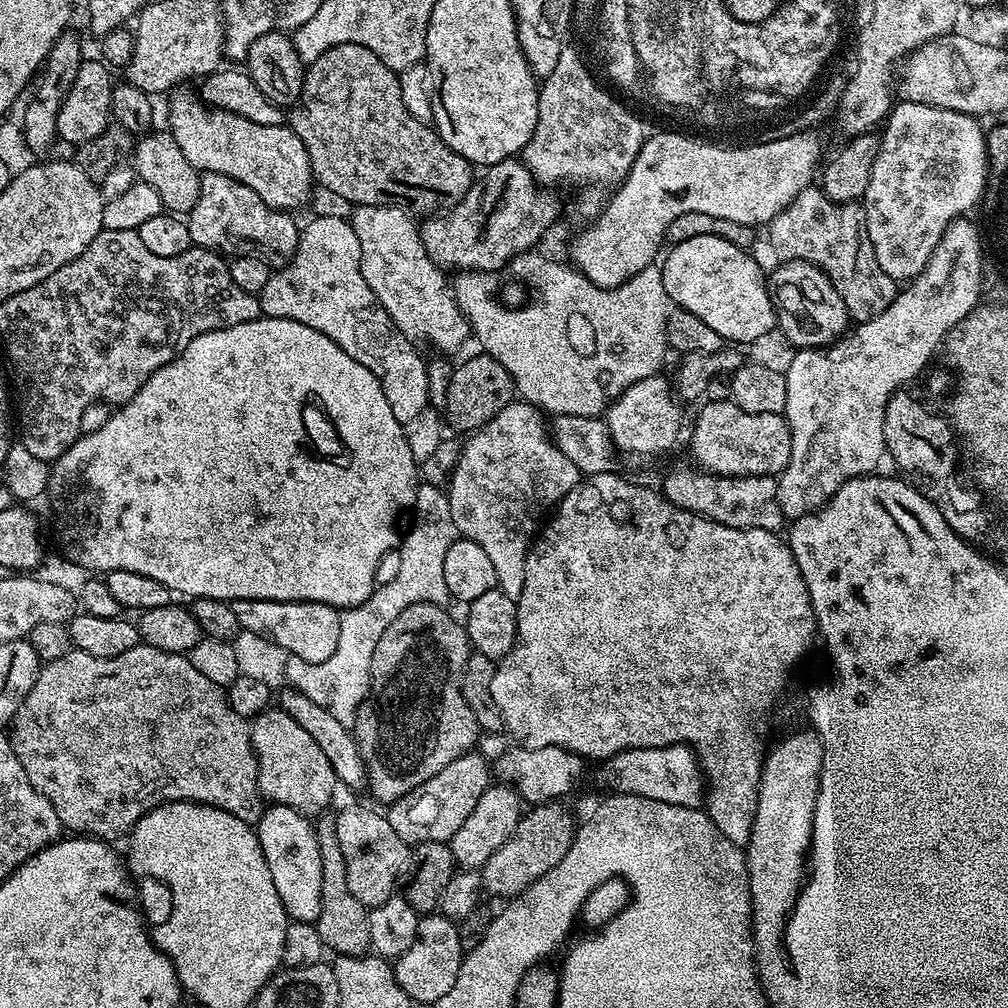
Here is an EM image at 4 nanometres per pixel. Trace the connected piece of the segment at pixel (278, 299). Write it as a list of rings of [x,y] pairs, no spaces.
[[[313,215],[307,225],[303,225],[300,241],[296,247],[296,255],[287,264],[277,267],[273,271],[270,282],[262,286],[258,293],[260,310],[264,316],[282,318],[302,322],[302,326],[310,326],[326,338],[333,340],[354,362],[362,362],[374,378],[382,386],[382,394],[386,394],[386,402],[390,402],[390,411],[394,418],[405,426],[411,425],[411,420],[416,420],[429,407],[427,374],[425,361],[404,360],[405,341],[394,337],[394,325],[388,319],[386,310],[374,302],[370,286],[366,286],[366,278],[362,278],[360,259],[362,246],[358,246],[358,234],[354,234],[351,223],[342,217],[320,217]]]

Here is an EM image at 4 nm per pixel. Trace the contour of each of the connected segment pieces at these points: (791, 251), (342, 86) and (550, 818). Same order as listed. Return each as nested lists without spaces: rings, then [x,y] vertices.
[[[819,186],[803,188],[802,191],[800,191],[799,194],[797,194],[797,196],[795,196],[795,198],[793,198],[793,200],[791,200],[790,203],[788,203],[786,207],[770,221],[766,228],[766,237],[768,241],[773,244],[775,250],[777,250],[777,254],[781,261],[805,260],[806,262],[810,262],[814,266],[821,268],[821,270],[830,278],[834,290],[838,290],[838,294],[842,298],[842,302],[848,311],[848,315],[853,321],[863,322],[870,318],[874,318],[878,314],[882,314],[882,310],[886,310],[886,306],[890,306],[890,302],[894,302],[894,298],[898,291],[898,284],[897,281],[890,278],[890,274],[886,274],[886,270],[882,270],[882,266],[878,266],[878,258],[874,258],[874,246],[870,242],[870,234],[866,230],[866,214],[864,213],[863,203],[835,204],[834,201],[824,193],[823,188]]]
[[[339,44],[326,50],[326,54],[322,54],[317,60],[313,60],[307,65],[300,97],[290,108],[290,127],[294,135],[302,138],[302,146],[306,146],[306,154],[310,158],[315,183],[321,188],[342,194],[342,197],[348,199],[353,206],[362,204],[399,205],[404,202],[400,200],[409,200],[412,204],[441,204],[441,209],[447,210],[453,204],[459,204],[474,183],[473,165],[469,164],[466,158],[462,158],[462,154],[450,150],[450,146],[446,146],[446,142],[442,142],[442,138],[431,123],[414,118],[414,114],[410,114],[410,110],[406,110],[406,106],[402,102],[399,75],[390,66],[386,66],[386,62],[382,62],[382,58],[378,58],[378,54],[374,54],[374,50],[366,50],[366,46]]]
[[[560,802],[537,804],[521,815],[514,834],[510,834],[510,838],[506,838],[506,842],[502,842],[502,846],[498,846],[498,850],[494,850],[494,854],[490,854],[490,858],[483,866],[483,891],[487,895],[489,892],[492,896],[511,898],[522,894],[522,890],[526,890],[532,883],[538,882],[538,878],[542,878],[542,874],[546,874],[546,870],[554,870],[554,866],[564,862],[566,852],[570,850],[572,840],[576,836],[578,824],[577,821],[572,821],[571,814],[562,805],[563,803]]]

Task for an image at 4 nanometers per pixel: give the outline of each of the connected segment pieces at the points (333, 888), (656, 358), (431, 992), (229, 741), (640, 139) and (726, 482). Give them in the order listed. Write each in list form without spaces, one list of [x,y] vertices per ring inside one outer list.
[[[321,815],[314,827],[318,838],[318,854],[322,854],[322,910],[315,922],[316,929],[325,949],[332,951],[333,948],[336,956],[365,955],[372,947],[368,909],[358,902],[358,898],[354,898],[354,894],[350,894],[350,885],[346,882],[346,861],[342,858],[342,846],[338,846],[335,815]]]
[[[529,250],[513,256],[510,272],[525,280],[532,288],[540,288],[536,297],[521,308],[503,308],[492,297],[492,284],[487,275],[478,272],[460,272],[457,280],[451,281],[452,295],[460,307],[460,313],[468,319],[474,340],[481,344],[487,355],[493,356],[506,370],[510,370],[516,383],[519,399],[532,404],[545,414],[561,416],[600,416],[607,413],[608,405],[617,400],[627,388],[647,376],[661,371],[660,363],[670,349],[666,338],[666,318],[670,301],[666,286],[662,286],[659,267],[653,266],[634,274],[616,288],[599,288],[586,278],[571,263],[559,264],[556,260],[543,260],[539,251]]]
[[[424,914],[420,918],[420,934],[416,937],[414,946],[406,950],[406,954],[397,956],[394,961],[398,986],[406,990],[406,994],[417,1005],[430,1006],[442,998],[442,994],[454,986],[454,978],[458,978],[460,963],[464,960],[466,951],[459,941],[458,924],[448,920],[441,914]]]
[[[143,642],[136,644],[134,650],[126,650],[126,654],[118,654],[114,658],[94,658],[94,654],[75,650],[67,652],[62,658],[41,667],[34,682],[34,690],[26,694],[26,702],[18,706],[18,714],[11,722],[10,739],[18,762],[22,762],[22,770],[26,770],[26,778],[30,778],[30,786],[34,786],[34,790],[38,790],[38,794],[42,794],[42,798],[46,798],[50,806],[54,806],[54,814],[58,814],[61,825],[67,831],[69,828],[69,833],[105,842],[116,842],[119,836],[127,837],[134,825],[151,808],[179,800],[209,804],[218,810],[226,810],[226,814],[234,814],[234,818],[242,818],[242,822],[253,826],[260,823],[262,797],[258,786],[258,762],[256,751],[252,748],[252,729],[249,721],[232,709],[221,685],[210,682],[210,678],[203,676],[199,670],[194,670],[187,655],[179,652],[158,650]]]
[[[565,46],[562,54],[558,54],[558,62],[553,72],[543,77],[540,84],[538,126],[534,126],[534,134],[524,147],[522,163],[530,169],[533,176],[541,181],[549,180],[544,181],[549,185],[556,184],[559,180],[569,180],[572,184],[581,180],[584,184],[592,184],[593,189],[586,189],[580,200],[588,208],[599,209],[606,200],[606,196],[600,192],[607,193],[624,181],[638,150],[644,145],[646,131],[644,132],[643,122],[627,108],[628,104],[613,95],[603,83],[600,85],[592,74],[594,75],[593,69],[586,63],[585,57],[580,52],[576,53],[572,46]]]
[[[672,468],[664,476],[662,494],[674,506],[687,512],[696,512],[722,526],[757,528],[775,533],[781,531],[783,524],[785,527],[786,517],[778,506],[777,477],[714,476],[711,472],[692,468]]]

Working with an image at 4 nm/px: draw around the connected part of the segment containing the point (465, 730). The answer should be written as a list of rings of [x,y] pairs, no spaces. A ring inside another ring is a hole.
[[[415,604],[410,606],[406,610],[402,610],[402,614],[398,614],[398,618],[394,618],[394,622],[390,622],[386,634],[382,634],[382,638],[378,638],[378,646],[374,646],[374,658],[370,658],[372,688],[368,691],[368,697],[360,703],[360,708],[356,711],[356,721],[351,724],[350,731],[356,738],[360,757],[366,766],[366,774],[368,775],[367,791],[372,792],[374,799],[381,800],[381,805],[393,804],[398,798],[410,794],[410,790],[422,786],[422,782],[426,782],[426,778],[434,778],[434,774],[438,774],[438,770],[450,766],[450,762],[454,762],[454,758],[462,758],[467,752],[473,751],[477,747],[476,739],[481,739],[480,727],[474,718],[474,714],[470,714],[470,706],[466,706],[466,698],[462,698],[462,686],[460,685],[470,655],[468,629],[461,621],[459,624],[447,612],[448,610],[447,607],[438,604]]]

